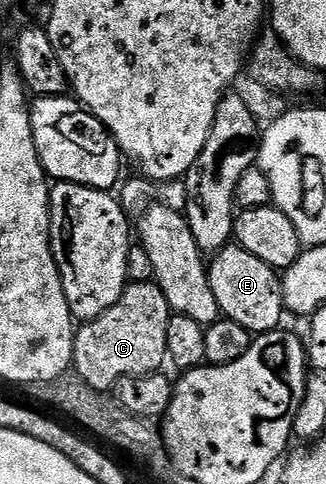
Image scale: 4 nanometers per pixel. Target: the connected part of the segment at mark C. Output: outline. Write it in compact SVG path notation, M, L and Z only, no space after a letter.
M146 281L140 285L131 283L123 290L121 299L109 307L95 321L88 321L78 326L75 335L75 359L73 369L77 376L89 387L100 391L114 390L115 384L123 377L140 377L164 368L168 360L167 332L169 319L173 316L165 295L158 285Z

